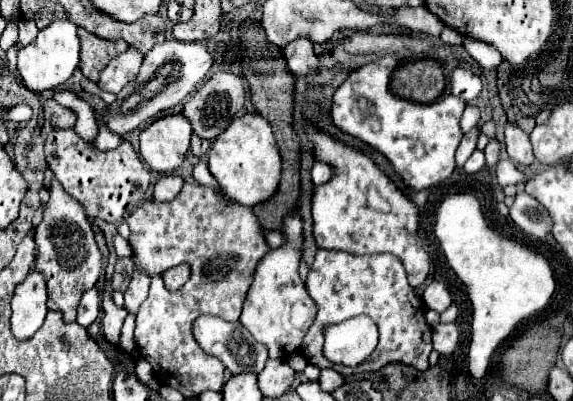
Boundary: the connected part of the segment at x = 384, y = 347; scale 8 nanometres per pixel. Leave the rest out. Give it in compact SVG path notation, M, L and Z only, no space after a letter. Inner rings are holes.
M319 250L315 254L313 264L309 266L309 274L305 286L311 298L317 302L317 320L309 328L303 344L301 354L307 358L309 364L319 368L327 368L329 362L321 354L323 348L323 326L335 324L359 314L367 314L379 328L379 344L373 354L359 366L335 366L341 374L361 374L361 372L375 372L391 362L401 362L407 366L415 366L417 370L429 368L429 352L433 350L431 344L431 328L425 322L425 306L417 298L415 290L409 288L405 268L397 256L383 252L377 256L353 256L347 252L335 250Z

